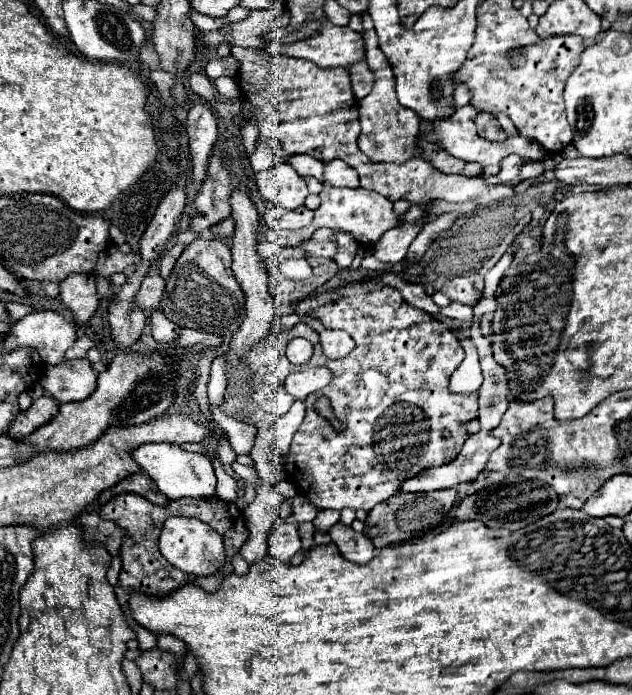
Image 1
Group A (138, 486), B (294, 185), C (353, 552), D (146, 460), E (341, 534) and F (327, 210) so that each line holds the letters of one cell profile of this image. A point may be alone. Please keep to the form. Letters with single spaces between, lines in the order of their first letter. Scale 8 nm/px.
A
B
C E
D
F

